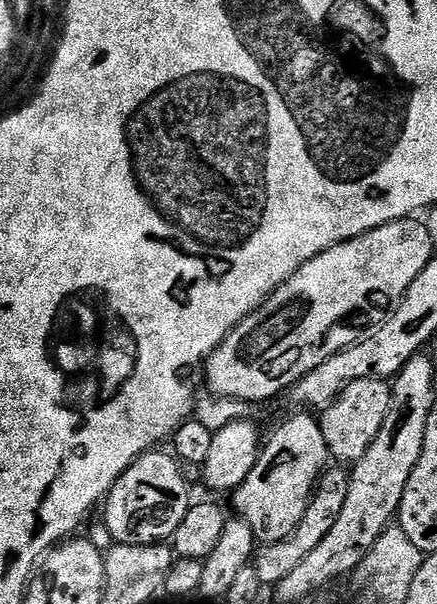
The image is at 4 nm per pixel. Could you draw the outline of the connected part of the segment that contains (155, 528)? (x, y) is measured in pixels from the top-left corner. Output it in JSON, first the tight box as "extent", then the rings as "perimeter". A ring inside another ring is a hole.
{"extent":[101,453,193,546],"perimeter":[[[159,453],[142,454],[107,493],[101,521],[108,526],[115,544],[149,546],[174,539],[181,520],[185,520],[185,512],[189,512],[193,504],[187,478],[183,475],[184,467],[170,453]]]}

